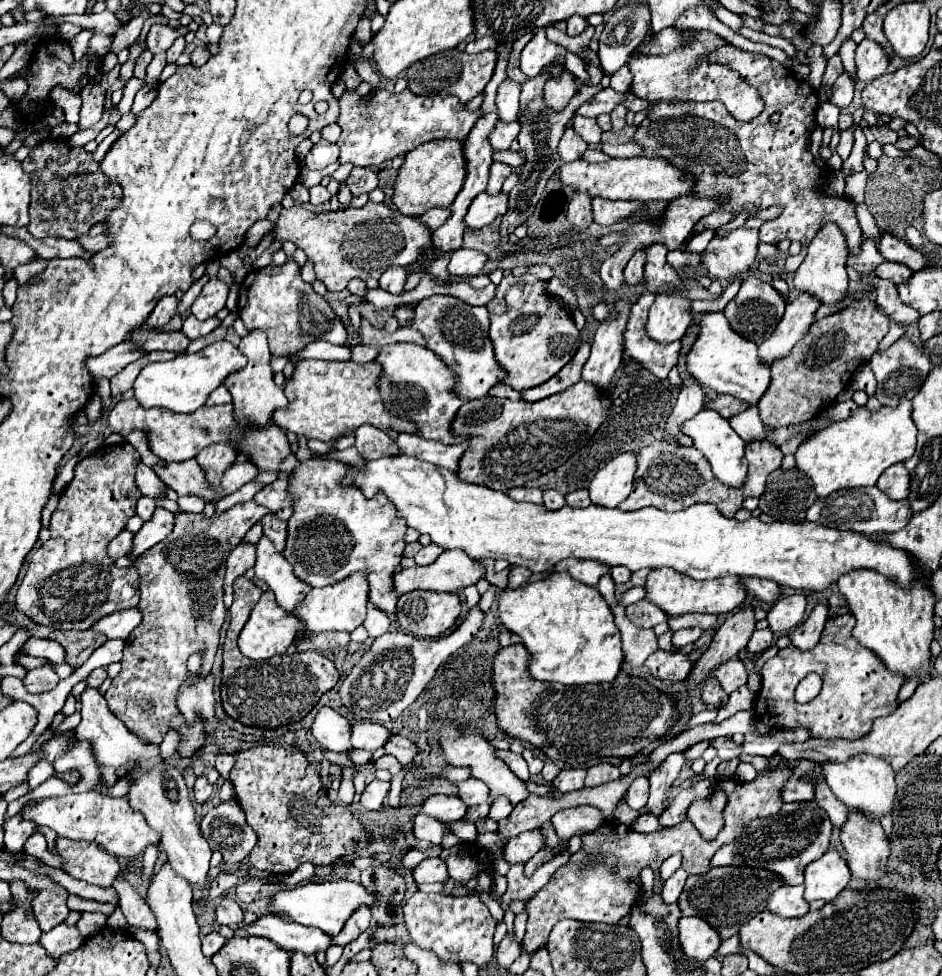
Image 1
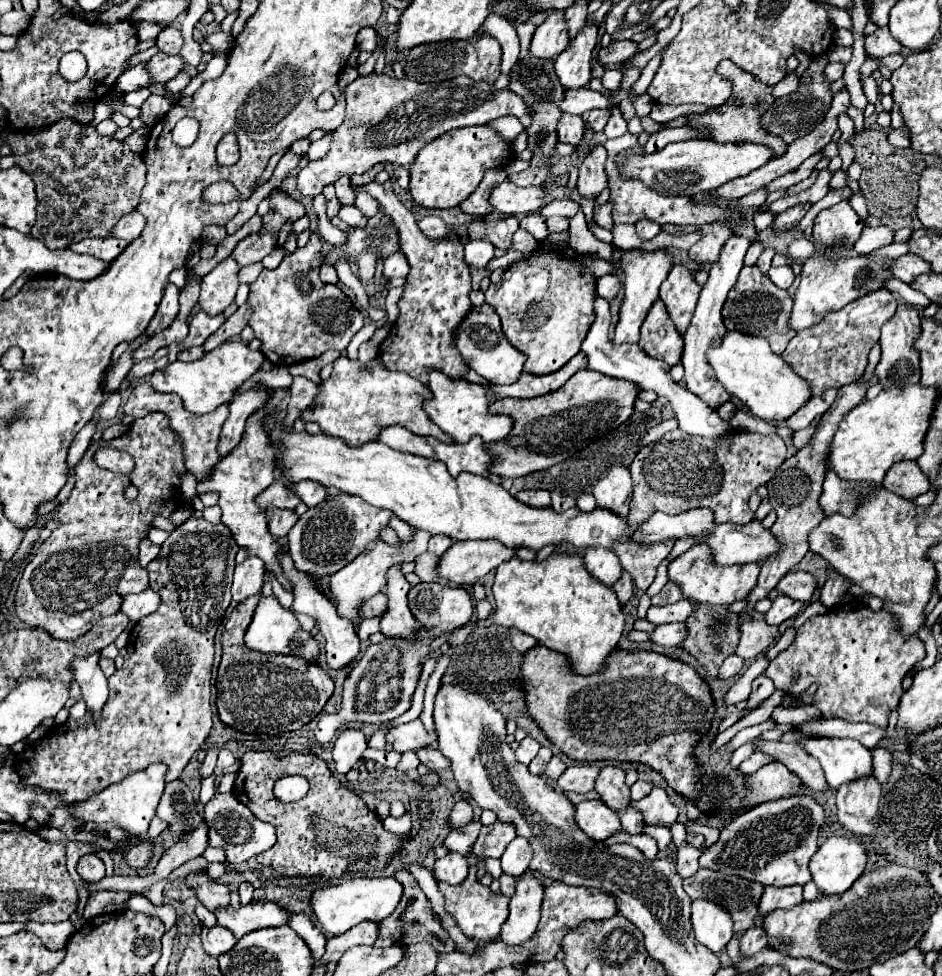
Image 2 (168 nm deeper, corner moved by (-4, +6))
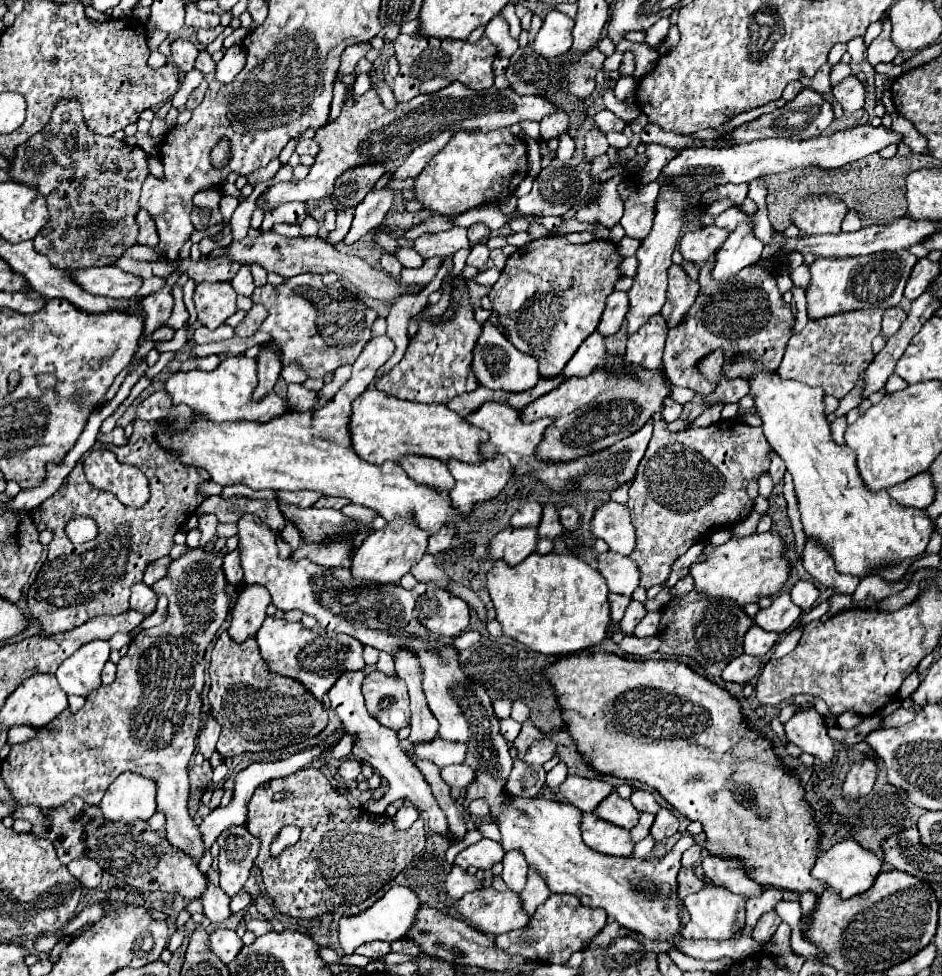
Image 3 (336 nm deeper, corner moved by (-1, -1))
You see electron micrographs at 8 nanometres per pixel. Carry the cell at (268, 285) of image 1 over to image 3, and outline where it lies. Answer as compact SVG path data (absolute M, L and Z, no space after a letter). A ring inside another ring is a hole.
M299 274L287 278L281 286L265 284L255 290L253 302L269 310L269 318L261 324L261 330L267 330L273 336L271 346L283 352L283 366L299 362L309 378L323 378L343 364L353 364L373 338L371 326L377 310L363 304L345 286L327 288L319 274Z

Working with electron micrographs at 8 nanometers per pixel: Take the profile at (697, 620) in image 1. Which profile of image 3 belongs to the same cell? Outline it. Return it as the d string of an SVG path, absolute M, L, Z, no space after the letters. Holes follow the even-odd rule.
M649 612L633 630L633 634L637 638L645 638L645 636L655 636L657 634L657 626L659 626L661 614L659 612Z

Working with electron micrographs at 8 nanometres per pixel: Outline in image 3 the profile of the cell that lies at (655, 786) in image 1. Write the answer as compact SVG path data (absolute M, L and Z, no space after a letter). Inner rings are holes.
M661 808L651 826L651 836L655 840L665 840L665 838L671 838L677 830L679 830L679 820L667 808Z

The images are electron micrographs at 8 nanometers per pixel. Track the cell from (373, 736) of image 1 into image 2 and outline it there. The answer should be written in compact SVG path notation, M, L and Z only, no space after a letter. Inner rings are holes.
M414 719L410 723L388 729L386 741L394 745L396 751L404 753L404 751L414 751L418 747L426 747L426 745L436 745L436 735L428 735L422 721Z

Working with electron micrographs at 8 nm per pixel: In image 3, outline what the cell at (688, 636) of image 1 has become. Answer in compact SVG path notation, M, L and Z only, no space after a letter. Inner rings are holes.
M625 636L625 638L619 642L619 648L621 648L625 654L631 654L631 656L647 656L647 654L651 654L651 652L657 652L659 640L657 640L657 636L651 636L651 638Z

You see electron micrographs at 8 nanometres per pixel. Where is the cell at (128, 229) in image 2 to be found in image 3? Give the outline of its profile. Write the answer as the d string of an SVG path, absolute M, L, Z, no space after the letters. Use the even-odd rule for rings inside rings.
M139 210L137 222L139 222L139 238L137 238L139 244L155 248L159 244L159 234L157 234L155 222L149 218L149 214L145 210Z

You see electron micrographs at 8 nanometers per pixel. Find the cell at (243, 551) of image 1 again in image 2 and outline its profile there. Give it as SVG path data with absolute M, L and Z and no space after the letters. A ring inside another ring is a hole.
M246 557L244 563L236 565L234 569L234 583L232 583L232 597L236 603L244 601L250 595L260 593L264 583L264 563L256 557Z

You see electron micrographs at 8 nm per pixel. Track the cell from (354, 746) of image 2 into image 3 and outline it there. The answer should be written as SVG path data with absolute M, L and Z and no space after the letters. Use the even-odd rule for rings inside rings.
M345 760L345 762L341 762L339 772L341 772L343 780L349 780L349 782L357 780L357 776L361 774L361 762L357 762L357 760Z

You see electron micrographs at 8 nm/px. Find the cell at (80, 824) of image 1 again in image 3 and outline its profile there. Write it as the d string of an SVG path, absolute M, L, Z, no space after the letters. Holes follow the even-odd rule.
M123 772L107 788L99 808L103 810L103 816L113 822L133 822L137 818L149 820L157 810L155 794L157 786L151 778Z

